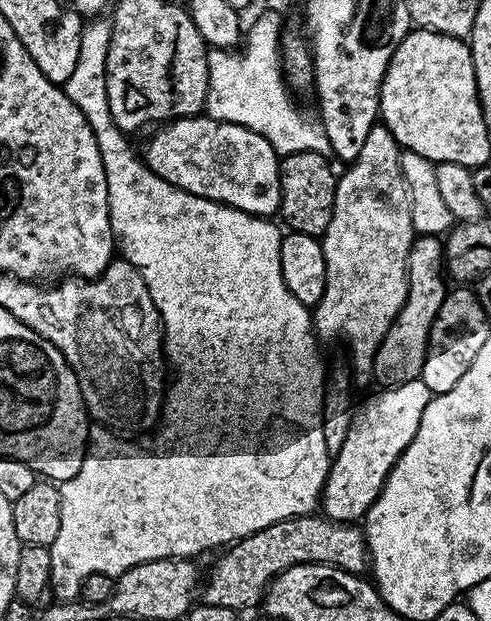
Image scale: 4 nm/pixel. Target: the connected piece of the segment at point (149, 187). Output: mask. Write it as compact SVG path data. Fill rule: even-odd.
M95 18L90 22L84 23L83 33L81 34L81 50L77 50L77 66L73 66L73 74L69 74L69 78L61 86L63 91L67 93L67 97L75 103L77 110L81 110L81 114L85 114L85 118L89 122L89 126L93 130L93 134L97 138L97 146L103 155L103 165L105 166L105 174L107 175L107 193L109 194L109 214L111 215L111 231L115 233L115 238L118 247L121 249L122 259L128 260L137 271L145 278L145 282L149 286L149 294L153 298L153 306L159 312L159 322L161 331L163 333L163 351L165 353L166 363L175 371L175 377L170 377L169 387L165 392L165 399L163 402L163 410L161 413L161 428L163 424L163 433L159 436L159 452L146 452L143 448L138 448L135 444L126 444L126 439L116 438L110 431L99 430L99 433L94 433L93 443L90 445L87 457L81 462L81 470L77 470L77 474L73 478L62 481L58 485L59 493L61 494L61 530L57 530L57 538L51 543L51 586L50 591L55 592L54 599L62 602L64 600L74 600L79 595L81 590L81 582L85 582L85 578L89 578L89 574L105 574L106 576L113 576L118 578L125 570L129 570L133 566L137 566L141 562L149 562L150 560L160 560L161 558L195 558L198 552L207 552L210 548L214 550L222 549L224 546L230 546L236 540L244 540L249 534L253 534L257 530L265 530L265 526L273 526L273 522L281 522L285 518L297 518L298 516L312 515L320 507L321 497L323 495L323 483L327 480L327 470L329 467L329 457L325 450L325 434L321 430L321 422L323 421L323 394L325 391L325 367L323 368L323 360L319 357L320 345L317 343L315 329L313 327L312 313L301 302L297 302L297 298L293 298L293 294L289 294L289 290L283 281L281 274L281 242L283 236L280 235L278 223L272 222L270 219L262 216L251 216L248 212L237 210L228 204L218 204L209 198L201 198L197 194L189 194L185 190L173 186L169 182L160 180L157 174L153 174L153 170L147 167L146 163L131 149L131 144L126 135L116 128L111 111L109 110L109 98L105 90L105 82L107 81L107 55L109 54L109 42L111 41L111 21L107 18Z

